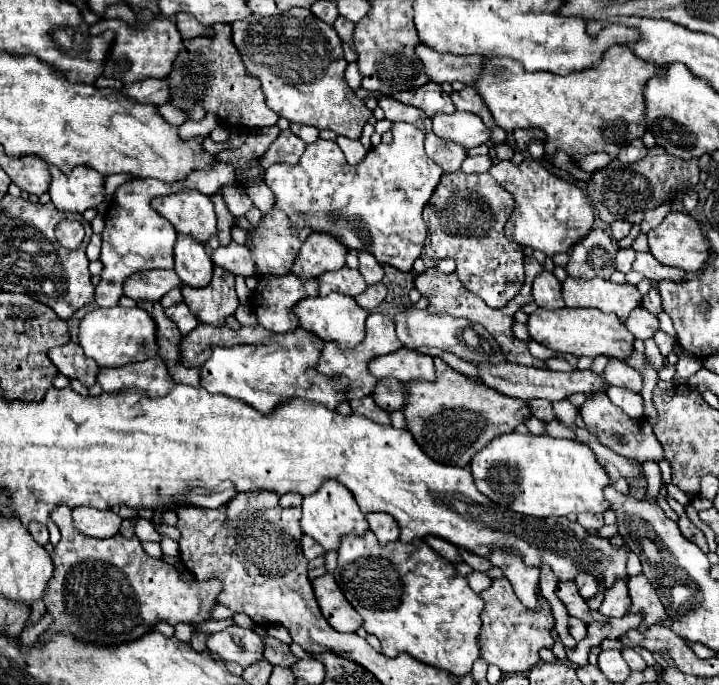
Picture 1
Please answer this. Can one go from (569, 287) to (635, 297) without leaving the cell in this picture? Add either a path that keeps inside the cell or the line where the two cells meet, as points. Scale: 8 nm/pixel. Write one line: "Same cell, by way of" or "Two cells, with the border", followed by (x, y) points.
Same cell, by way of (602, 289)

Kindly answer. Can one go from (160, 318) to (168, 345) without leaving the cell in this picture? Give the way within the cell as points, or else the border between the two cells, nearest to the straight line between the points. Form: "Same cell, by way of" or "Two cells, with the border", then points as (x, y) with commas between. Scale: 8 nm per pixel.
Same cell, by way of (162, 332), (164, 343)

